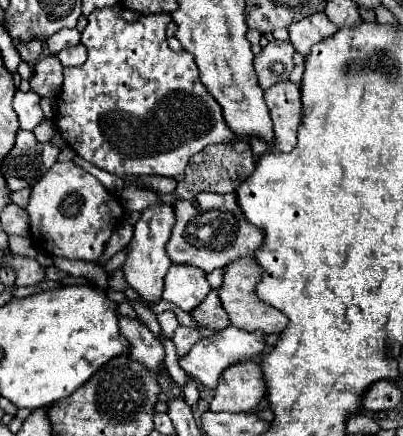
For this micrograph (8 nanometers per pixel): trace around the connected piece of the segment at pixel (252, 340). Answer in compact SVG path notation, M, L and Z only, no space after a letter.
M227 327L211 337L205 337L201 341L197 341L191 351L181 359L181 367L193 377L193 379L199 379L205 387L209 389L215 389L217 383L219 383L219 377L221 373L231 367L233 363L237 361L259 361L259 355L263 353L263 349L267 347L265 345L265 333L263 331L243 331L243 329L237 329L237 327Z

